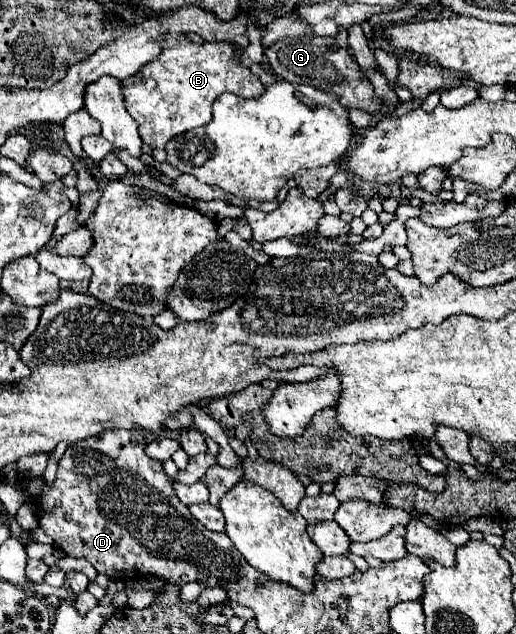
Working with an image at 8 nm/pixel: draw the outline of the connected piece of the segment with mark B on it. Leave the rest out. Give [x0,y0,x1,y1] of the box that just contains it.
[122,33,264,149]

